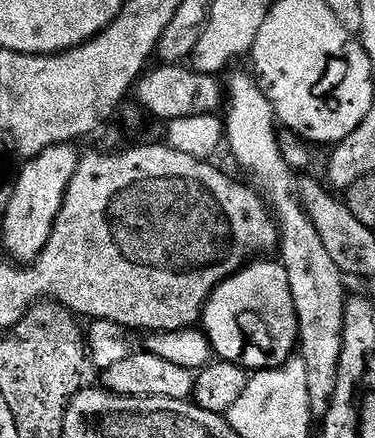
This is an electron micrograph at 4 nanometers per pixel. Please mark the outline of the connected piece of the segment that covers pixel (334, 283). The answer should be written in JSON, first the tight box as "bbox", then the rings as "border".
{"bbox":[225,72,348,419],"border":[[[250,72],[234,73],[225,81],[225,89],[229,94],[225,105],[225,145],[227,149],[231,148],[236,163],[256,181],[254,184],[258,192],[265,198],[275,220],[279,222],[278,252],[283,253],[281,263],[287,268],[289,291],[293,295],[299,320],[299,345],[309,375],[311,416],[321,419],[331,404],[337,367],[341,363],[343,320],[348,298],[348,294],[343,293],[345,274],[325,251],[321,236],[300,200],[296,174],[281,157],[281,151],[278,150],[277,118],[269,99]]]}

